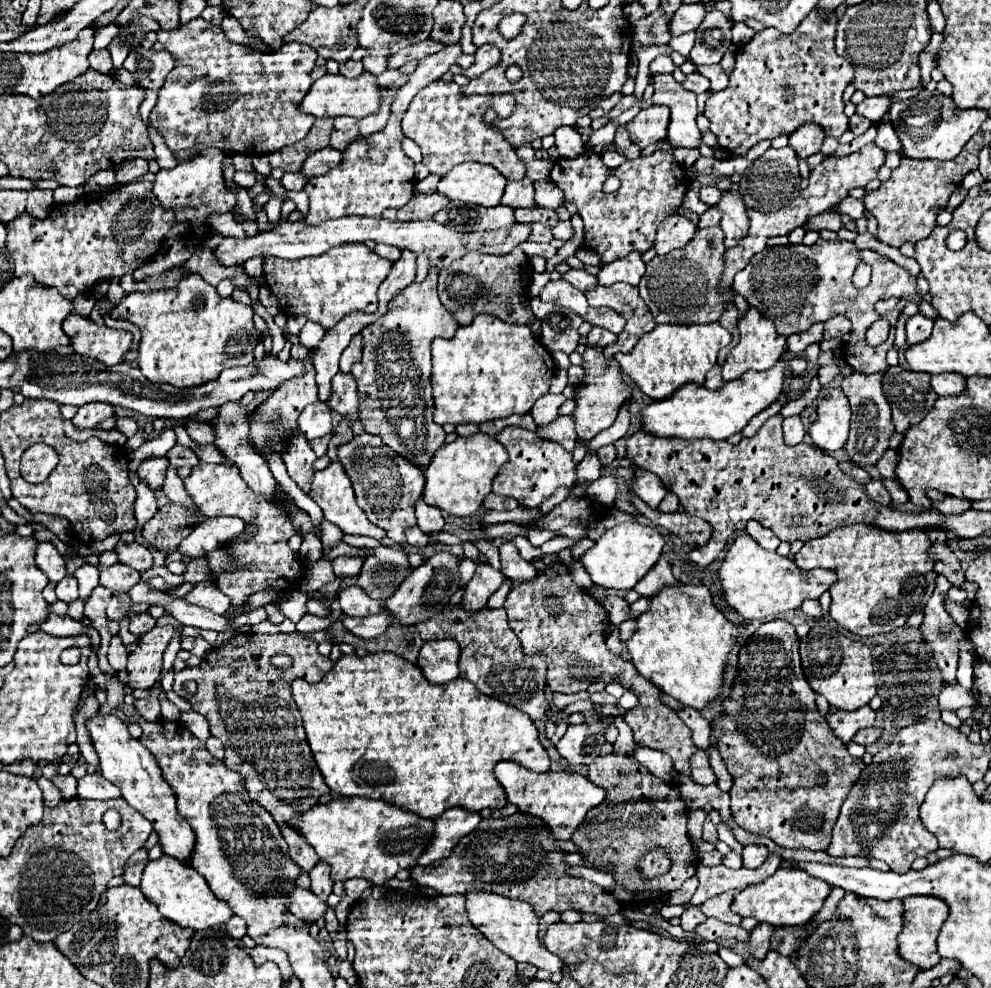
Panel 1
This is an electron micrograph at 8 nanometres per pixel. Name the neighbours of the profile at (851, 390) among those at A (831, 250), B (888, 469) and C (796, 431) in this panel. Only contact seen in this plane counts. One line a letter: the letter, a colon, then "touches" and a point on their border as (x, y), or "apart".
A: touches (866, 374)
B: touches (881, 454)
C: apart

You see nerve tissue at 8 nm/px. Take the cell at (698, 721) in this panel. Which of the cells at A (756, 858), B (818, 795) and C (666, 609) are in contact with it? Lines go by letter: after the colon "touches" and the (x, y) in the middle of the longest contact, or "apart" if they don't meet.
A: apart
B: touches (711, 732)
C: touches (692, 708)

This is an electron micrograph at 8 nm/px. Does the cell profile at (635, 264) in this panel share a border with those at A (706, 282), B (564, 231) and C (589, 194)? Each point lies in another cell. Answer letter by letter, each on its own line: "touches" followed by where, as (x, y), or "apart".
A: touches (642, 274)
B: apart
C: touches (624, 257)

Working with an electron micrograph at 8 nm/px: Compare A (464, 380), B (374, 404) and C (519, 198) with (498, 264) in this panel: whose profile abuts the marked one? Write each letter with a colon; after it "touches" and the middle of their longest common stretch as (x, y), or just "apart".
A: touches (496, 317)
B: touches (442, 302)
C: apart

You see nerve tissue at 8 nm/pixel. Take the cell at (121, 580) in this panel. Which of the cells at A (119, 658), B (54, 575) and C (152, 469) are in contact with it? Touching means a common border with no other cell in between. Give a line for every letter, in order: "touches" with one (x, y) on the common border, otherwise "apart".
A: apart
B: apart
C: apart

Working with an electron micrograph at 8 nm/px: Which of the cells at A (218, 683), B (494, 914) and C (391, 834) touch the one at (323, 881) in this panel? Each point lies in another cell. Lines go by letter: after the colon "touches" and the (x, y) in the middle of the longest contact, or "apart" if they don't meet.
A: touches (314, 866)
B: apart
C: touches (330, 869)

